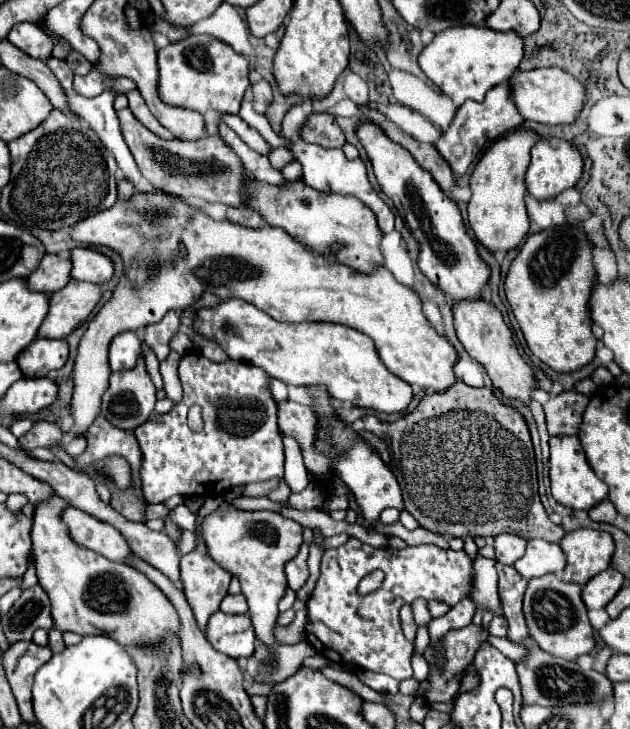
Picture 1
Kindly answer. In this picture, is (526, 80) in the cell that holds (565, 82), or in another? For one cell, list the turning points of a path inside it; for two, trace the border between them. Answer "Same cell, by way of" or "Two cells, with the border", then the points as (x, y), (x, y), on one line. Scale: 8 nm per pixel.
Same cell, by way of (527, 78)

